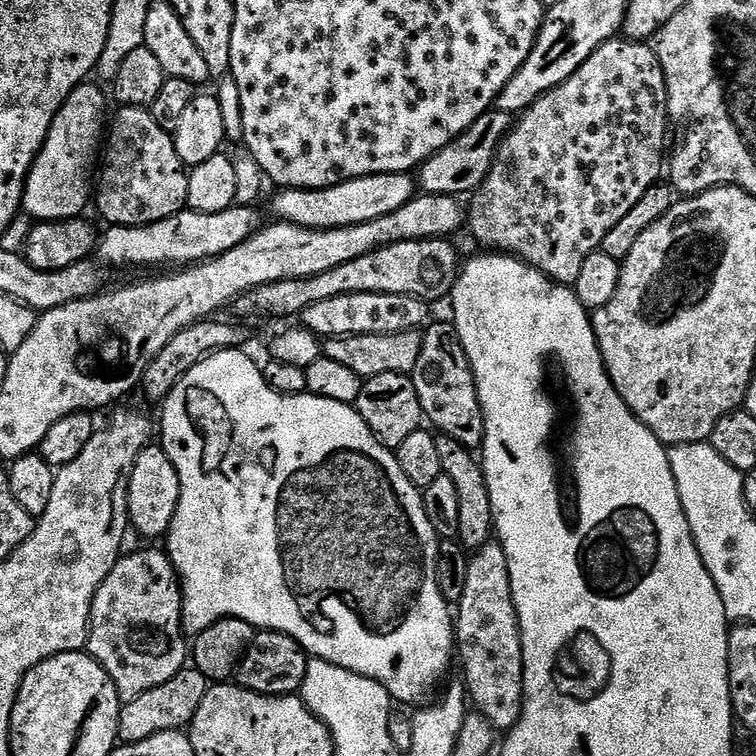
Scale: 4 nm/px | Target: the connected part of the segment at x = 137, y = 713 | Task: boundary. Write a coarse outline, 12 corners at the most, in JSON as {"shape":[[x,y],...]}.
{"shape":[[195,666],[121,707],[119,739],[187,729],[210,681]]}

